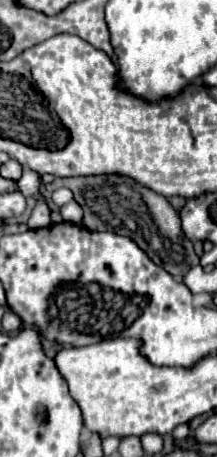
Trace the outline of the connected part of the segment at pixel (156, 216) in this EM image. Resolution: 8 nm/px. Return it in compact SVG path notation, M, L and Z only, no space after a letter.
M76 176L76 178L56 178L52 184L46 184L46 190L52 192L56 188L70 188L74 192L74 200L84 208L84 226L88 230L104 230L132 238L156 264L160 264L166 272L182 280L190 268L194 268L200 258L196 256L192 242L184 236L180 218L168 200L150 188L136 184L130 178L120 176Z

